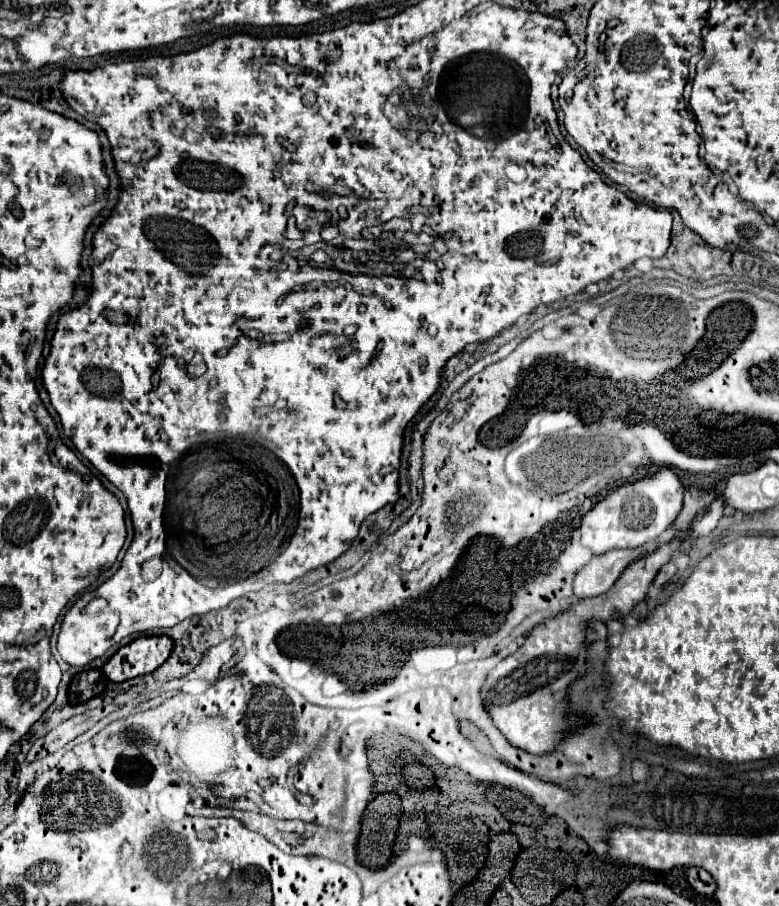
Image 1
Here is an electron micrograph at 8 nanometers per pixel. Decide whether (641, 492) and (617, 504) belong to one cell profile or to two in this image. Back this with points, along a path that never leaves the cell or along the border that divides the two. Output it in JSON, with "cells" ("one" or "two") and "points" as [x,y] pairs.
{"cells":"one","points":[[627,498]]}

